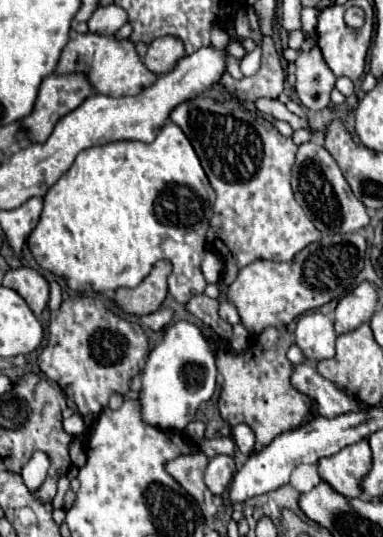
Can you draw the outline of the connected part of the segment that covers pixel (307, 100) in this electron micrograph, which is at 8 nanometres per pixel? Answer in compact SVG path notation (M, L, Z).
M318 45L312 47L310 53L300 51L300 55L296 59L296 93L304 107L308 107L308 109L328 107L330 91L334 89L334 83L336 83L336 77L334 77L334 73L330 73L330 67L326 65L326 61L322 61L322 53L320 53Z

